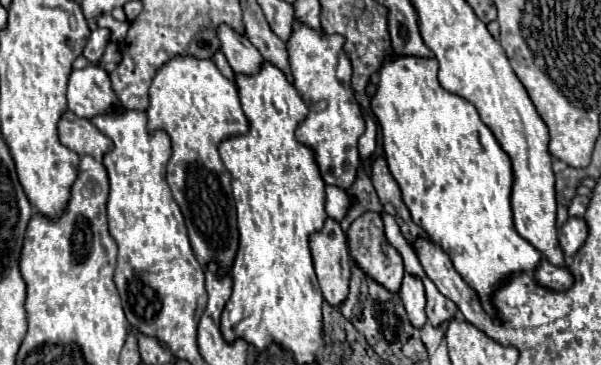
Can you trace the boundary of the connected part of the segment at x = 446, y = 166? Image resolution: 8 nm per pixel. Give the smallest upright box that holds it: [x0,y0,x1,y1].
[370,58,542,322]

